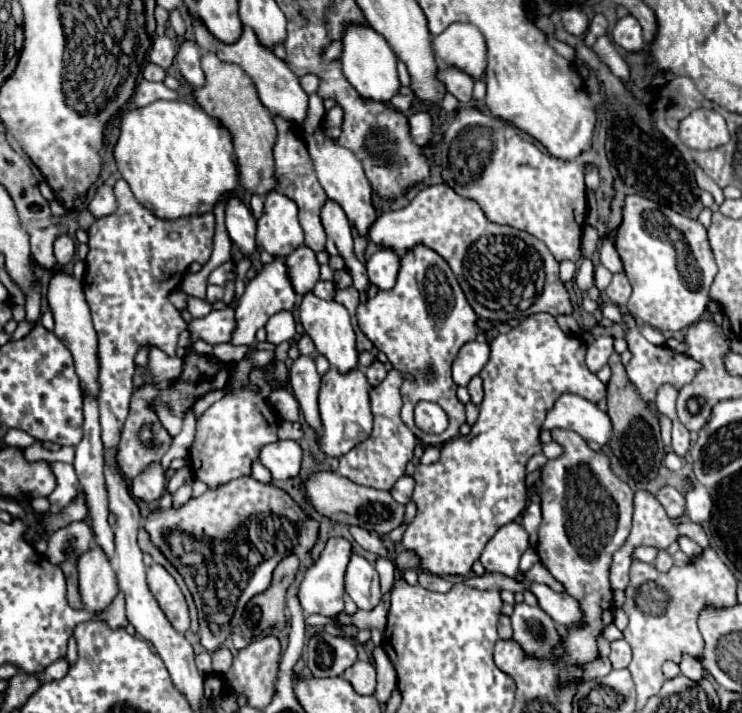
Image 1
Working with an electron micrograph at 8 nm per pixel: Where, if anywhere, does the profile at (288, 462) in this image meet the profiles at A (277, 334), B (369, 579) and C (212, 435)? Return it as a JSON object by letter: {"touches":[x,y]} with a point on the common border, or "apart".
{"A":"apart","B":"apart","C":{"touches":[265,446]}}

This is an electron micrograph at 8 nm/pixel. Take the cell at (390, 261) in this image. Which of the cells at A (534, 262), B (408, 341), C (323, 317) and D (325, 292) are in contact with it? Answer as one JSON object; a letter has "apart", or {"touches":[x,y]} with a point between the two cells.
{"A":{"touches":[388,248]},"B":{"touches":[395,280]},"C":"apart","D":"apart"}

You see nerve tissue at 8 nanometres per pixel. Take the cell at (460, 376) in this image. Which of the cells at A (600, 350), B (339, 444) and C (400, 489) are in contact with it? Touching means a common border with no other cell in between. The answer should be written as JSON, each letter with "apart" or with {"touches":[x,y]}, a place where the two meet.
{"A":"apart","B":"apart","C":"apart"}

